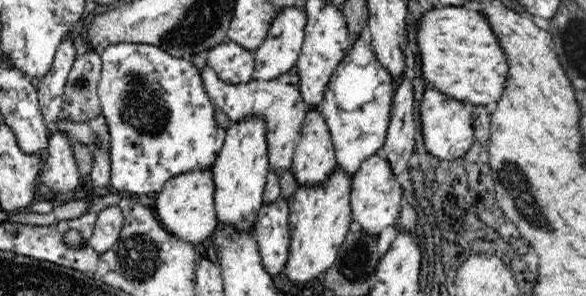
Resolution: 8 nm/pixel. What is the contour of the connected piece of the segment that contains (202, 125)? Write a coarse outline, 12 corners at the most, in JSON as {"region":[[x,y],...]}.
{"region":[[146,43],[99,49],[109,187],[212,168],[227,131],[201,70]]}

